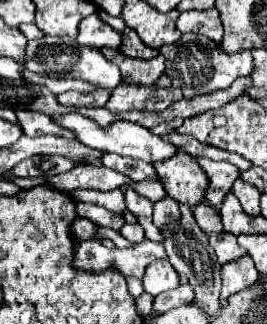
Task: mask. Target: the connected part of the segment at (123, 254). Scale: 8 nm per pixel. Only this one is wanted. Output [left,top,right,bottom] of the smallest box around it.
[73,240,167,278]

